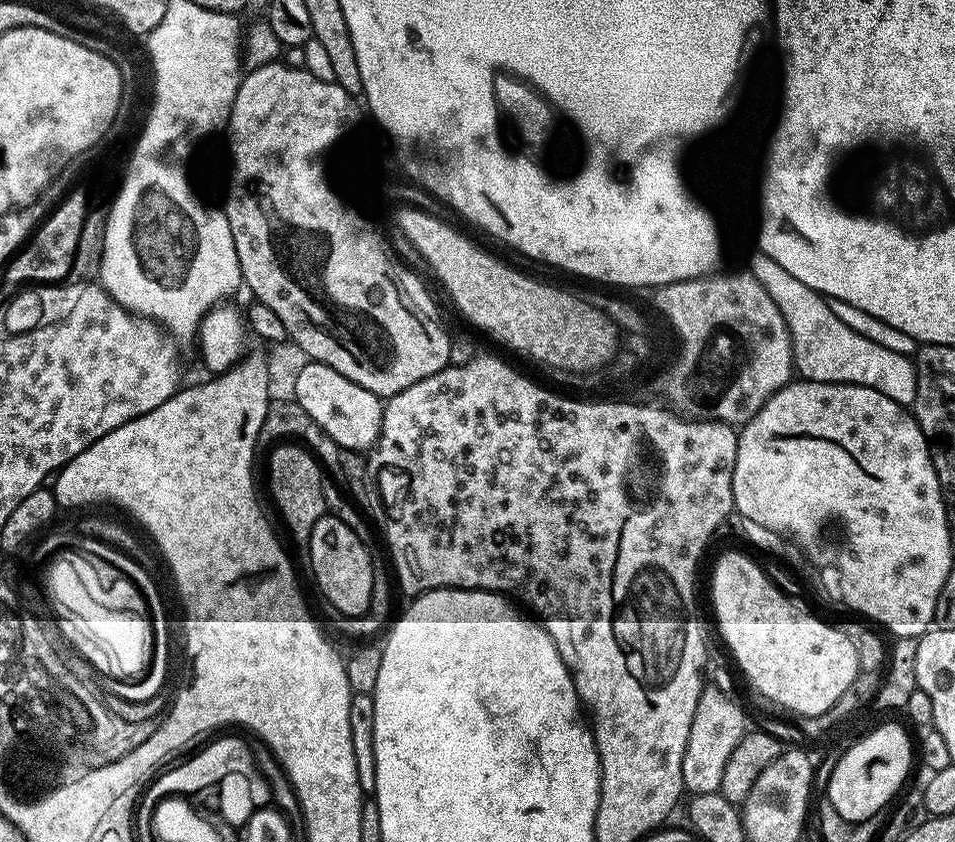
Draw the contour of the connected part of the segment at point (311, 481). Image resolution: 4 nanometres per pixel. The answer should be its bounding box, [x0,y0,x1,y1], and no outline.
[268,442,326,546]

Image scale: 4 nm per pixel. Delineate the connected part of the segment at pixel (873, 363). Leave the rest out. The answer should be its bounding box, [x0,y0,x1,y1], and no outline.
[750,258,918,406]

